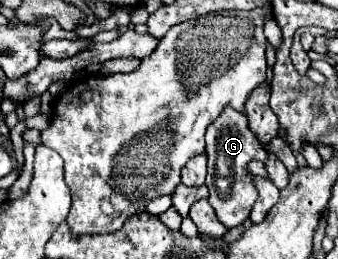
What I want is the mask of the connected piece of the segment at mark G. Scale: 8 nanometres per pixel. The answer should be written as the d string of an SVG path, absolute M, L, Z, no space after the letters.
M224 107L214 123L206 131L206 155L208 155L208 175L206 185L210 189L210 205L218 219L230 229L240 225L250 217L250 209L256 203L254 175L248 171L248 163L254 159L266 159L266 151L260 149L258 139L248 129L248 119L244 113Z

